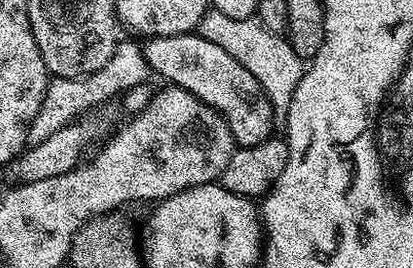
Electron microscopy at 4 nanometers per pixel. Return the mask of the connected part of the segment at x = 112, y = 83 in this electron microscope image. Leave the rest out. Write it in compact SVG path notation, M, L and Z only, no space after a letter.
M118 48L110 56L110 60L106 60L106 64L98 68L98 72L87 74L84 78L49 77L42 108L38 108L38 116L34 116L28 129L28 146L42 144L42 140L46 140L46 136L54 136L58 128L66 128L81 114L103 107L100 105L110 101L111 98L119 99L130 88L145 85L149 81L148 78L150 78L148 62L144 58L143 49L140 48L136 50Z

